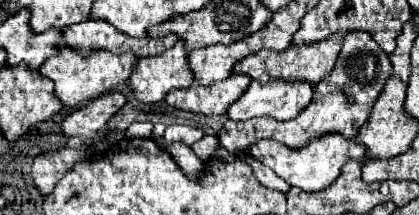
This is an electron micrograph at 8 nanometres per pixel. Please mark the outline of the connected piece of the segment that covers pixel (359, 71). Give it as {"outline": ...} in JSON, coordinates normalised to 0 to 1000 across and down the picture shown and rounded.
{"outline":[[[850,144],[831,153],[821,172],[816,237],[807,256],[802,312],[783,358],[773,358],[764,386],[749,395],[749,451],[745,479],[711,526],[711,544],[692,563],[654,563],[649,544],[611,544],[592,563],[554,563],[544,553],[535,591],[525,600],[525,665],[549,712],[582,702],[597,674],[606,674],[621,647],[654,647],[663,665],[678,665],[687,684],[726,684],[740,647],[764,637],[773,619],[816,619],[831,647],[845,647],[859,609],[859,591],[883,553],[888,498],[902,460],[902,442],[916,414],[921,367],[936,340],[936,284],[921,237],[888,181],[878,144]]]}

